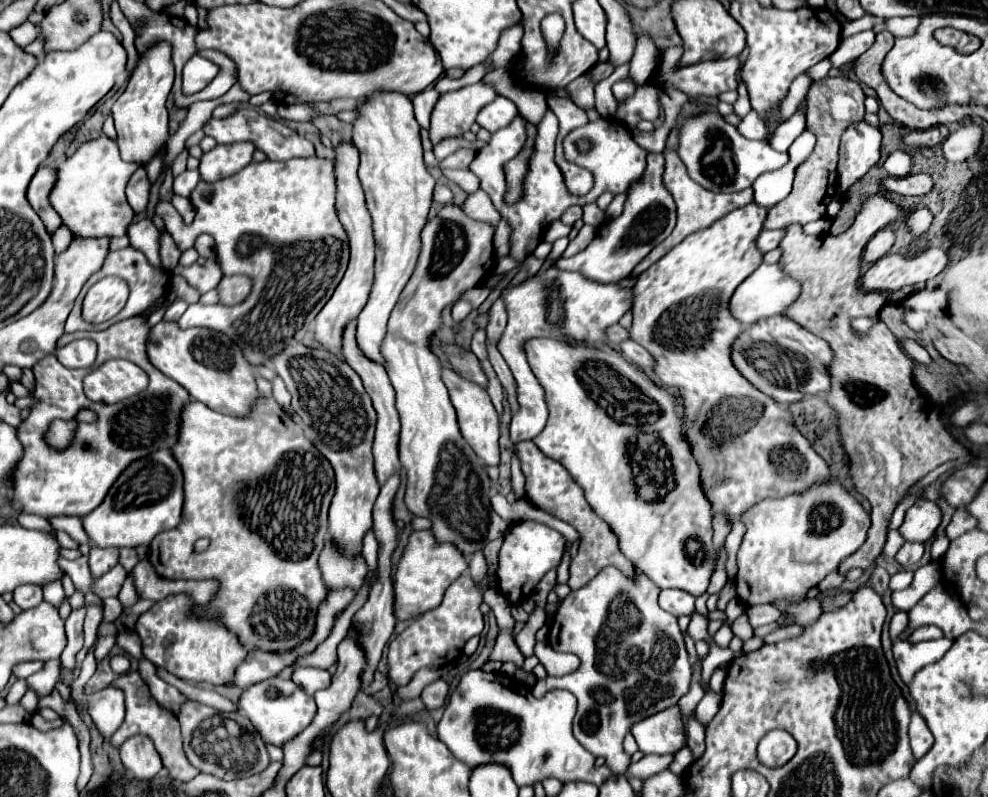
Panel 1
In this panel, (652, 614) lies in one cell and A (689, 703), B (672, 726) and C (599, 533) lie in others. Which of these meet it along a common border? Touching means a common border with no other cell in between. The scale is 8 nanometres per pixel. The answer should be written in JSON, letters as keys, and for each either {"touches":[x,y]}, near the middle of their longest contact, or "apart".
{"A":{"touches":[687,691]},"B":{"touches":[651,715]},"C":{"touches":[602,570]}}

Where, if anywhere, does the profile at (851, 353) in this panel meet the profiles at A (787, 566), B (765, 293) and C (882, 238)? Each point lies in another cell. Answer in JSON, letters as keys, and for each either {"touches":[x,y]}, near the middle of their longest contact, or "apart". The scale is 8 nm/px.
{"A":{"touches":[862,544]},"B":{"touches":[795,280]},"C":{"touches":[870,239]}}

